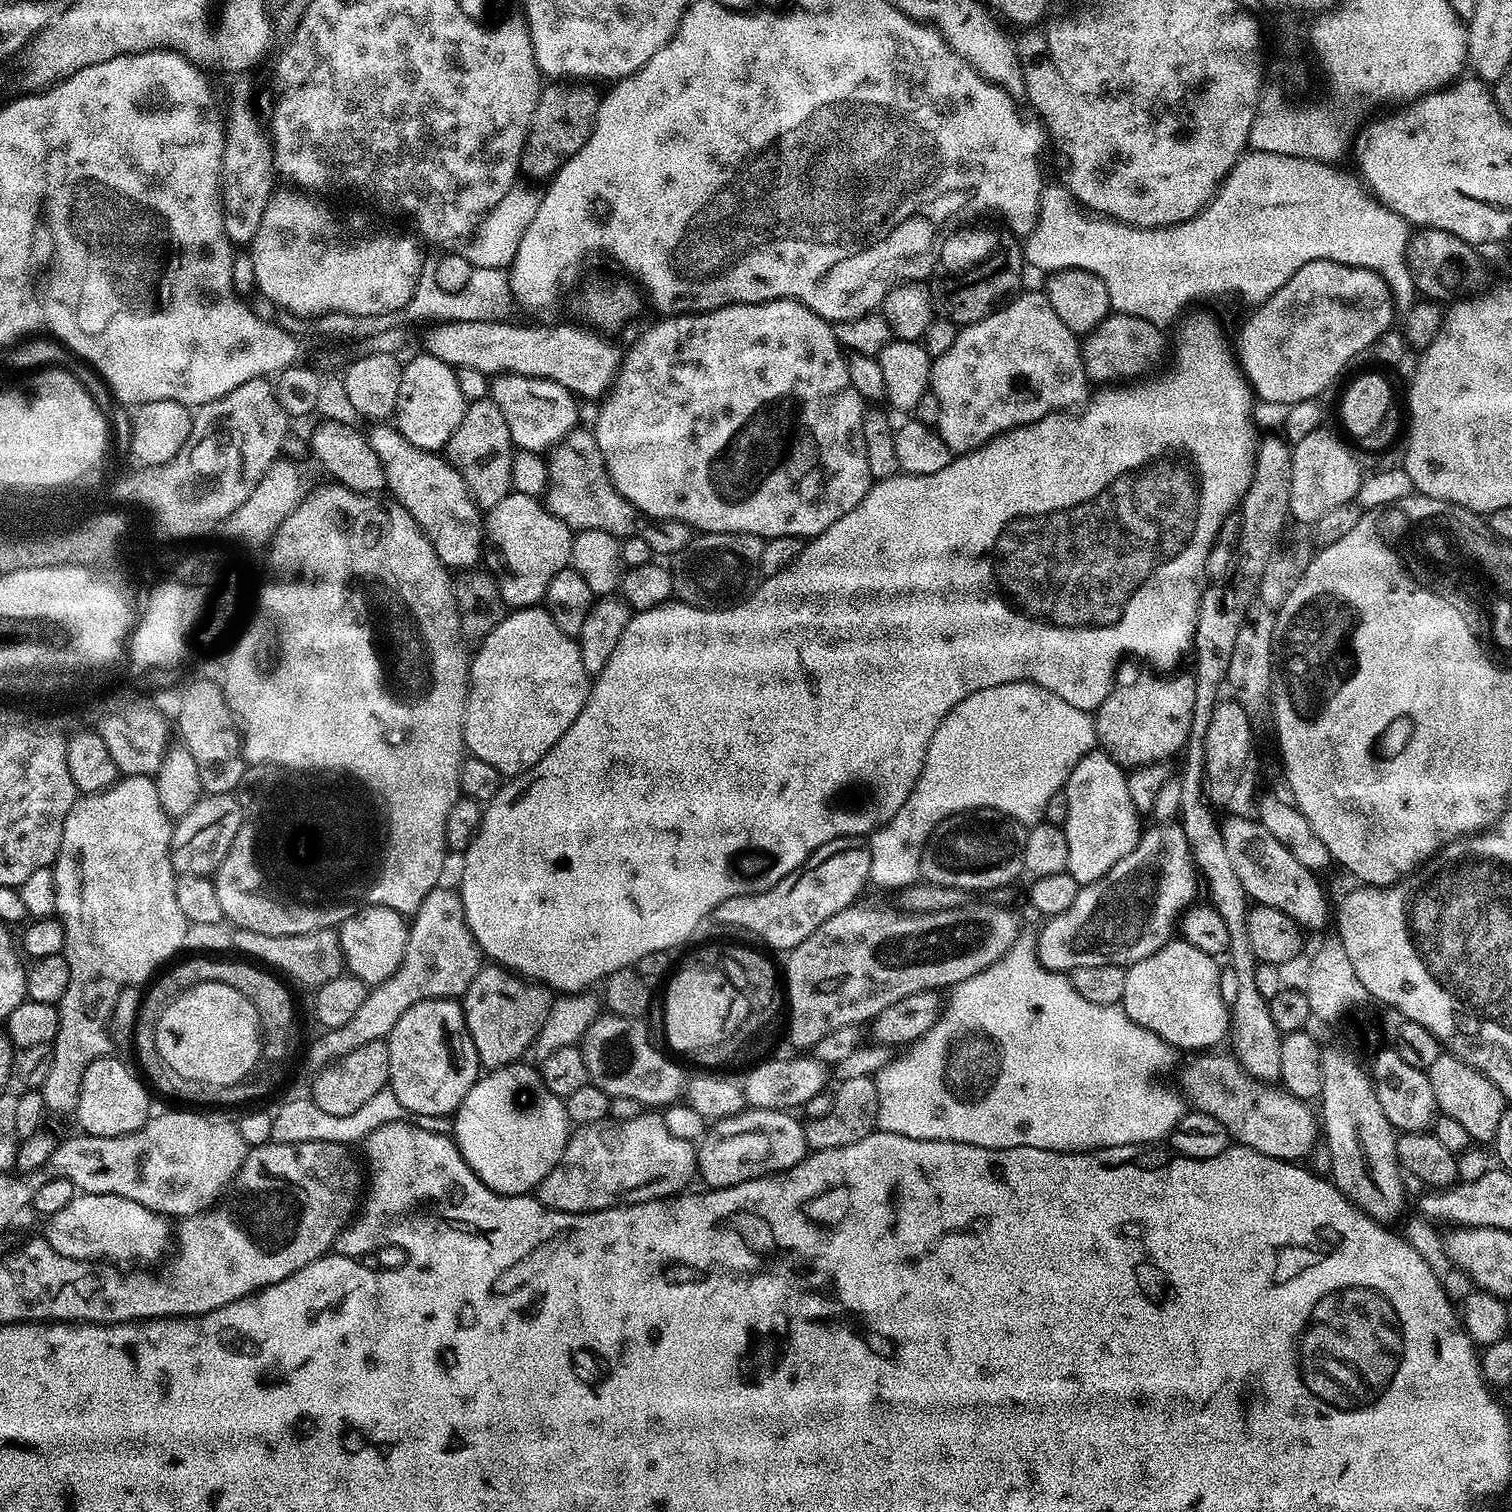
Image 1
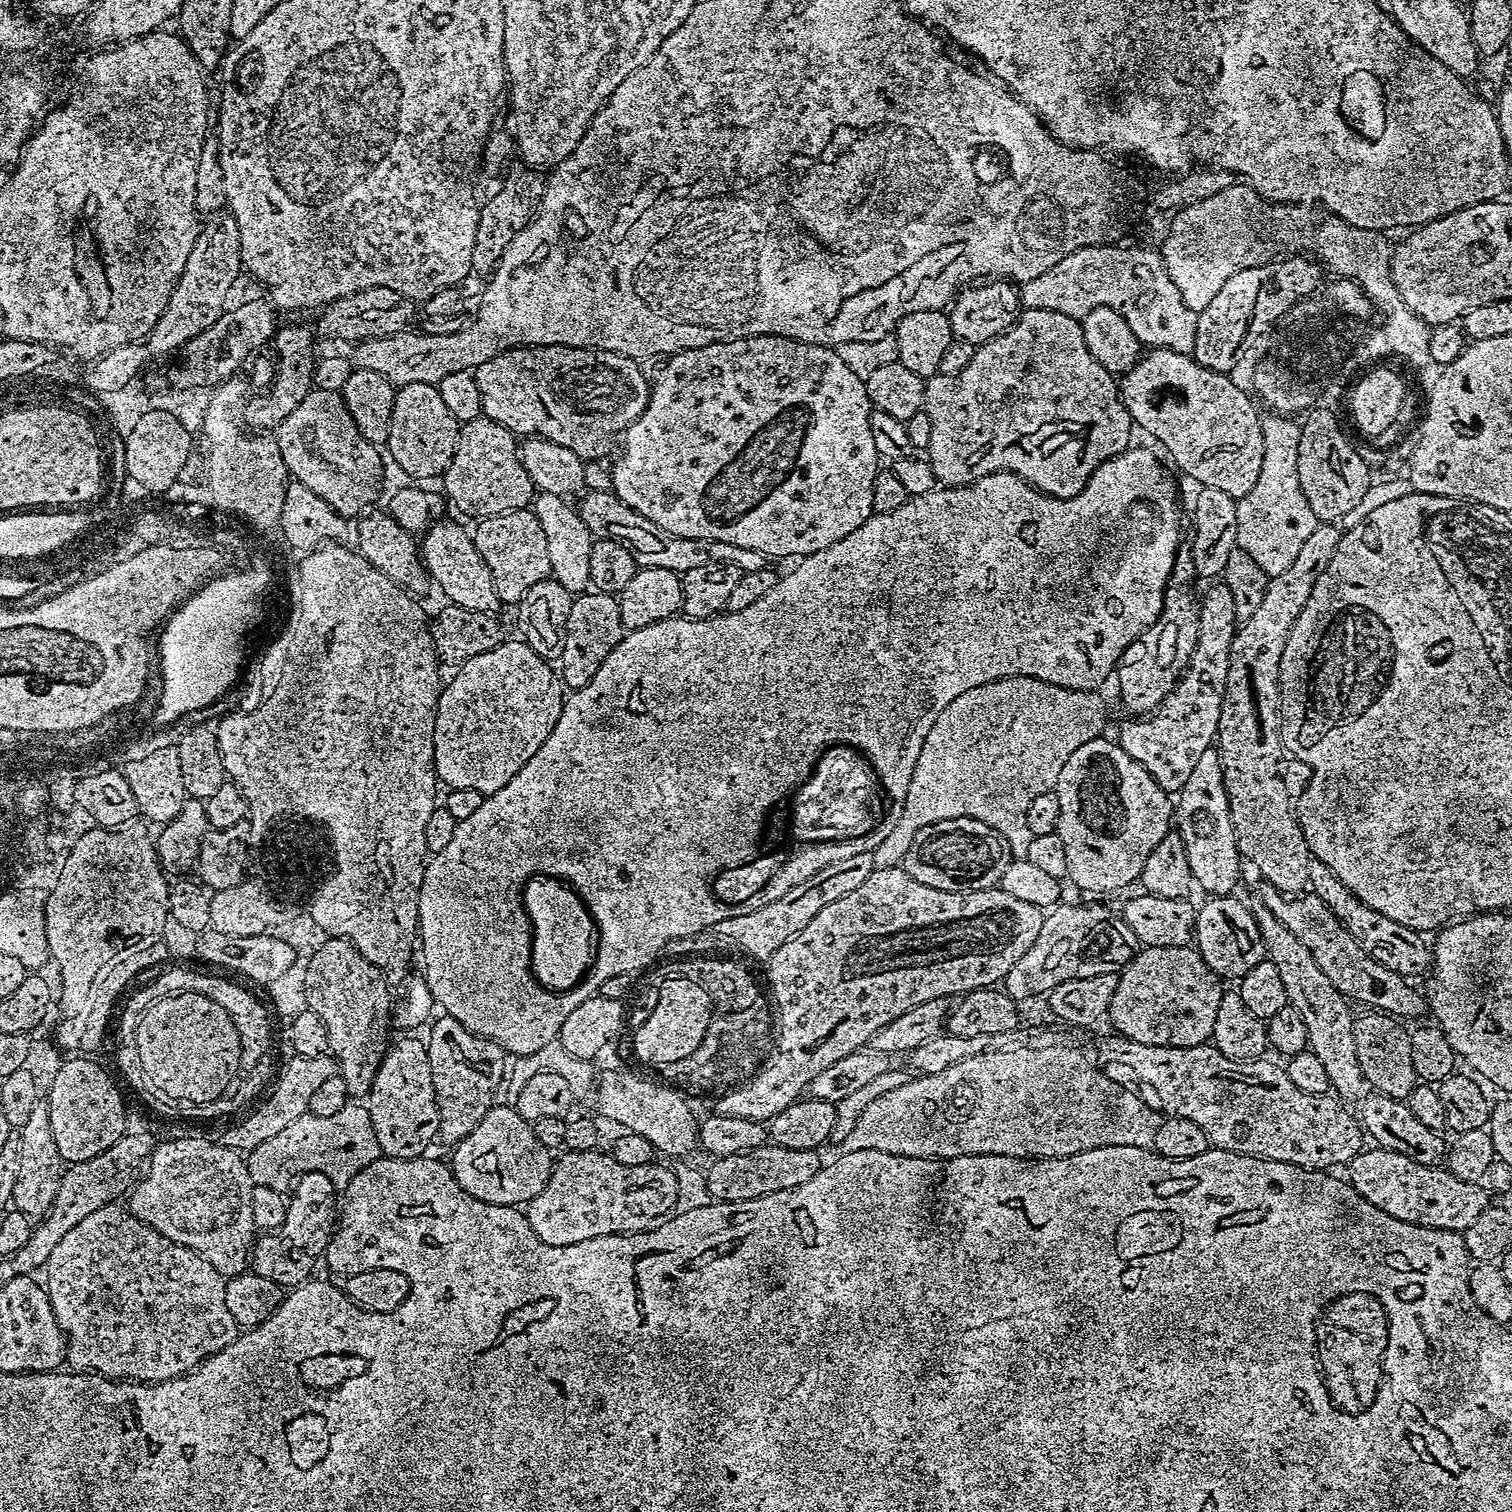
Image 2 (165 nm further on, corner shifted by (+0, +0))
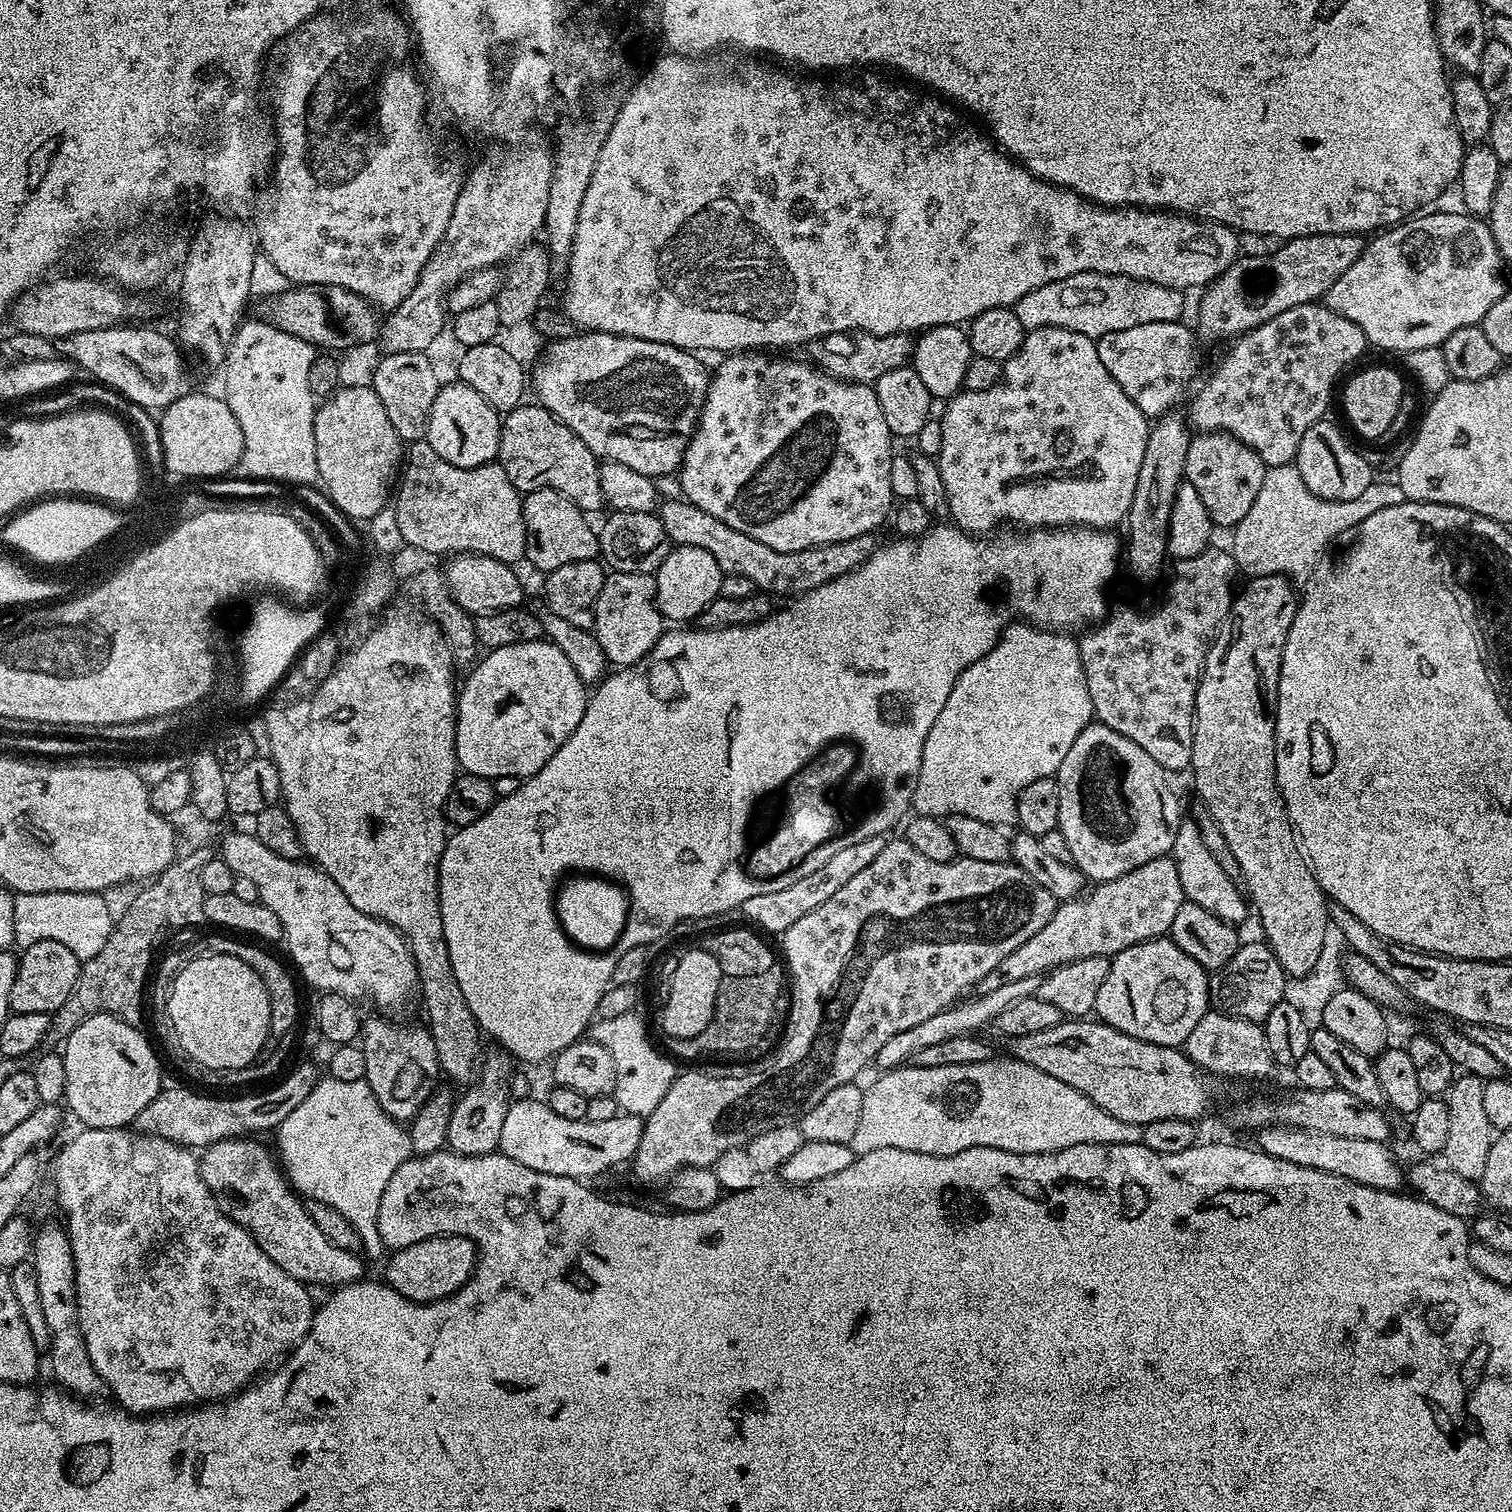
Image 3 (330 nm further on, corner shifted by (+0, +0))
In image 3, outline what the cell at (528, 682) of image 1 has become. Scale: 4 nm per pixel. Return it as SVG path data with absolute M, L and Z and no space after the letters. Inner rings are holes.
M539 639L524 640L521 644L507 644L507 642L504 642L493 647L489 651L492 653L465 678L464 689L459 689L456 701L456 763L465 773L487 778L500 775L514 775L519 778L533 776L535 772L542 770L542 766L546 766L546 762L550 762L550 758L563 746L566 738L570 738L570 734L574 734L578 722L582 722L582 714L586 710L590 699L589 693L587 691L584 693L586 684L580 680L573 666L570 666L569 659L566 658L558 646L549 643L547 639Z

